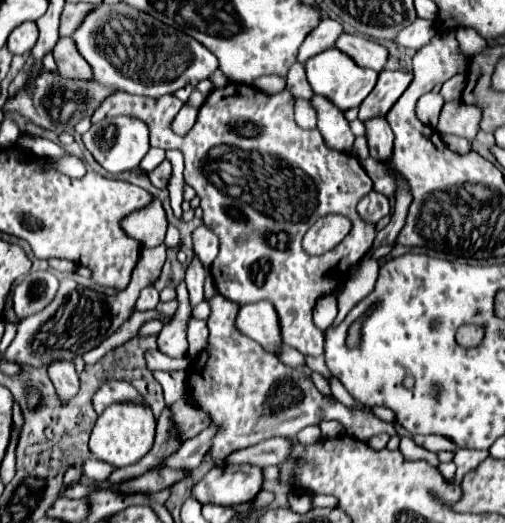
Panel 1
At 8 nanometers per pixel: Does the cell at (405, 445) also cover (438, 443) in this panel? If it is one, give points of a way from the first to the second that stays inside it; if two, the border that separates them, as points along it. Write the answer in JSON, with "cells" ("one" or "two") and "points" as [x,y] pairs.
{"cells":"two","points":[[412,436],[414,442],[418,446],[421,446],[423,449],[429,450],[430,452],[436,453],[438,455]]}

